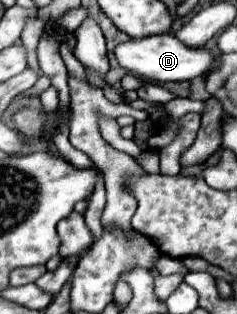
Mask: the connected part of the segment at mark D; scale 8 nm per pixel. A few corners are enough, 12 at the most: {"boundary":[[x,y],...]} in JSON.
{"boundary":[[173,34],[131,38],[115,48],[127,74],[193,80],[215,64],[209,50]]}

